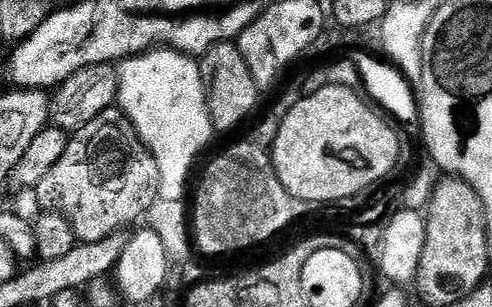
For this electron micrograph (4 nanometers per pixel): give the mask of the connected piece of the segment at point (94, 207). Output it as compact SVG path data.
M111 108L100 112L100 116L88 120L69 135L64 156L60 156L48 176L40 180L36 194L43 211L60 211L72 224L75 239L79 243L86 243L113 239L117 230L122 230L129 222L136 221L154 201L159 201L159 188L160 172L152 152L142 143L138 129L130 117L120 108Z

